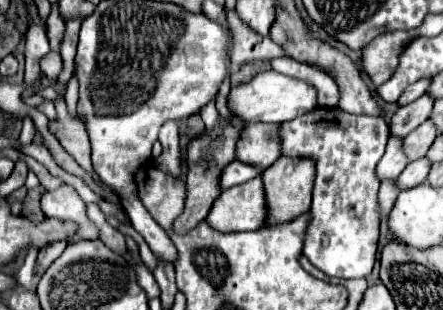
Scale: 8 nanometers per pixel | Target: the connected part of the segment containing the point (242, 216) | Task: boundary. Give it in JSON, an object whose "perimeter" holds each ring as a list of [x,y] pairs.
{"perimeter":[[[254,177],[238,187],[226,189],[214,201],[206,221],[222,233],[262,229],[266,219],[262,177]]]}

